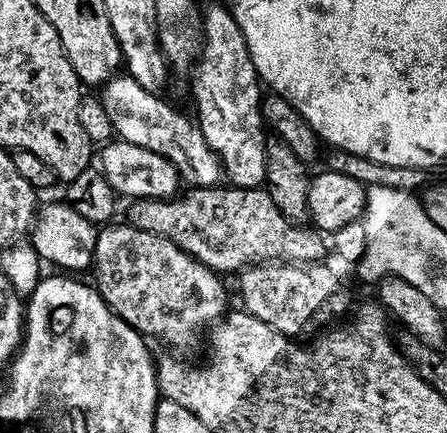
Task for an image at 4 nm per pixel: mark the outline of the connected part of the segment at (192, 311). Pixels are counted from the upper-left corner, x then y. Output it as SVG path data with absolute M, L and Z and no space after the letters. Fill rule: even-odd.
M106 224L98 230L96 236L96 248L94 249L94 265L92 267L93 285L96 287L100 297L104 299L110 306L110 311L113 314L119 314L126 323L128 323L132 329L137 330L139 334L143 336L151 336L155 334L162 342L167 342L170 346L179 346L182 350L190 350L198 341L202 338L202 333L207 333L208 328L213 327L214 323L219 321L227 313L228 305L226 306L226 290L222 287L222 282L217 273L198 261L190 254L185 254L182 249L178 247L172 240L168 240L164 236L159 234L153 234L152 232L144 232L140 228L129 224L121 224L122 226L114 226L115 224Z

